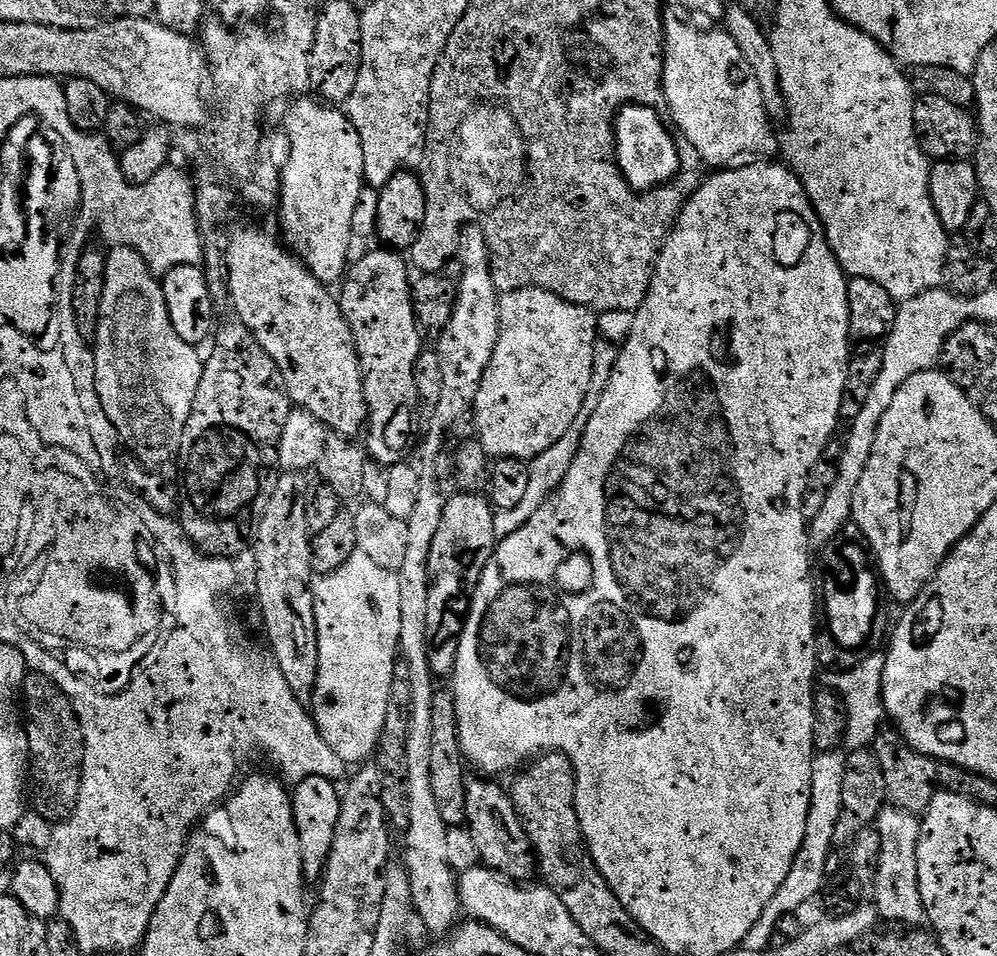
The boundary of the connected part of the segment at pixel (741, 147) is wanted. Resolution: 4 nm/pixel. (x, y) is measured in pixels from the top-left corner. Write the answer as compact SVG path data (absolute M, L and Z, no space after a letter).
M690 28L680 36L680 44L676 44L667 49L664 56L664 87L662 89L663 99L668 100L668 108L672 111L671 123L678 129L680 127L679 135L685 136L688 139L688 144L705 160L706 163L712 167L712 170L724 170L729 167L739 156L748 156L744 158L776 158L781 155L780 151L780 136L778 132L772 129L772 124L768 121L768 108L764 105L764 88L760 85L760 80L756 77L756 72L752 69L754 66L753 61L744 56L743 50L740 48L740 44L735 40L731 33L727 30L721 30L721 32L696 32Z

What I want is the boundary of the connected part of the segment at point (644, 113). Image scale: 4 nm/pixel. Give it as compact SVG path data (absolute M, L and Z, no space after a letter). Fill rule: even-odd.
M634 103L624 107L616 119L620 168L631 186L641 194L649 192L653 188L667 185L675 180L676 175L682 170L680 148L676 145L677 137L666 120L666 125L664 125L663 118L656 111L655 107L644 107ZM671 131L674 137L672 137Z

